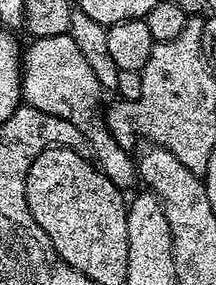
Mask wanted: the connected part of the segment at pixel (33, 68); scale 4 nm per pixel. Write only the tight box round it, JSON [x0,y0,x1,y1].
[21,33,137,192]

